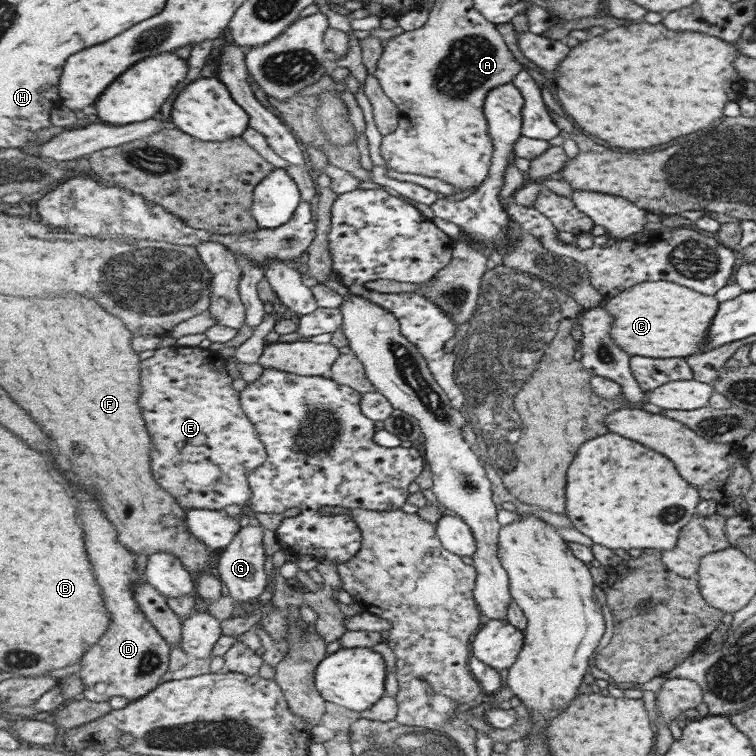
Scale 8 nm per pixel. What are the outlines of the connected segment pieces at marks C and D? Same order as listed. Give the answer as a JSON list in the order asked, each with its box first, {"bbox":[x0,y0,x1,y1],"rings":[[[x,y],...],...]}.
[{"bbox":[603,281,720,359],"rings":[[[657,281],[635,285],[615,298],[604,300],[603,306],[611,311],[611,315],[615,315],[611,335],[621,349],[629,351],[629,354],[635,356],[668,359],[688,358],[693,354],[703,352],[701,346],[704,346],[705,340],[708,338],[708,328],[712,326],[712,321],[719,312],[720,303],[714,295],[699,294],[692,288],[681,286],[676,282]]]},{"bbox":[75,490,172,702],"rings":[[[79,490],[75,496],[85,520],[87,550],[103,587],[106,606],[112,615],[109,631],[82,659],[78,673],[84,683],[82,697],[93,702],[107,702],[115,696],[136,701],[165,683],[163,676],[170,672],[172,648],[136,602],[136,584],[141,574],[135,571],[135,552],[121,544],[116,525],[109,520],[101,500],[95,498],[95,494],[91,500],[87,498],[87,490]]]}]

